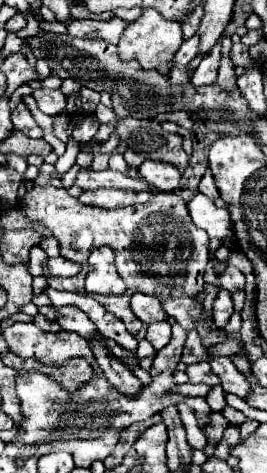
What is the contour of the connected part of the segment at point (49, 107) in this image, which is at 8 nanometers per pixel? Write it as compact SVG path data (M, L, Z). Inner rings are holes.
M39 88L33 90L33 96L41 108L41 112L45 112L47 116L57 116L61 112L65 112L65 96L61 90L49 90L49 88Z

